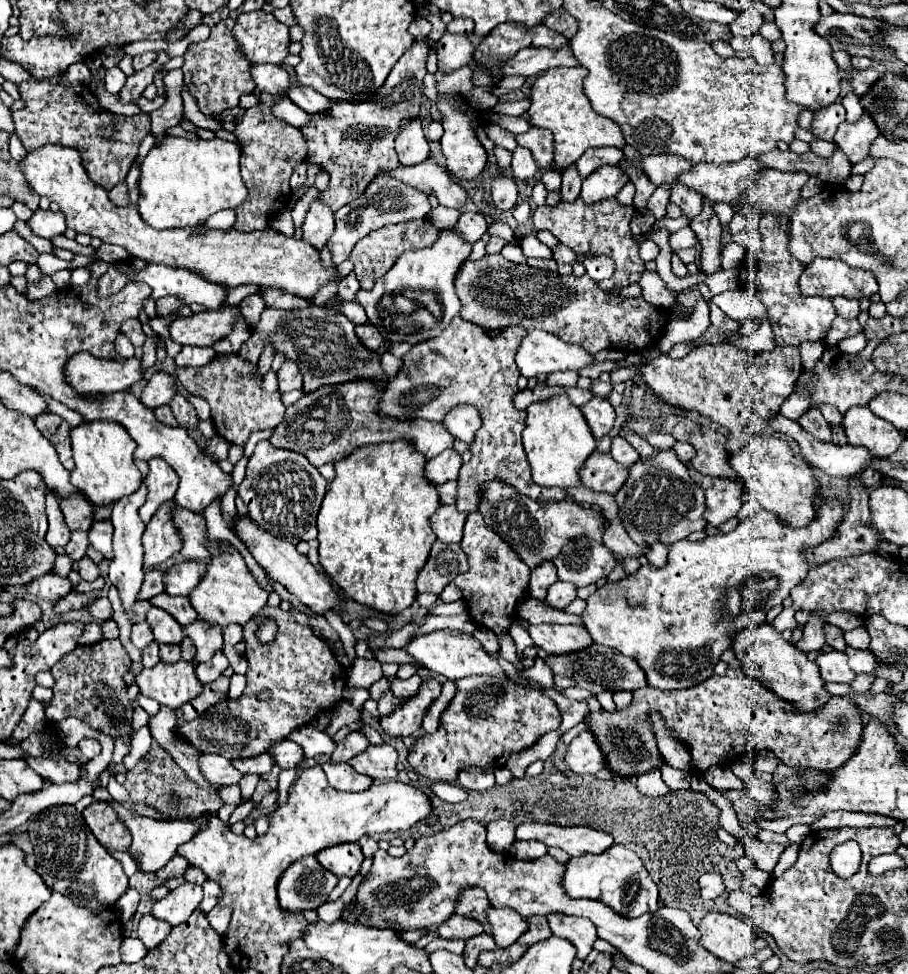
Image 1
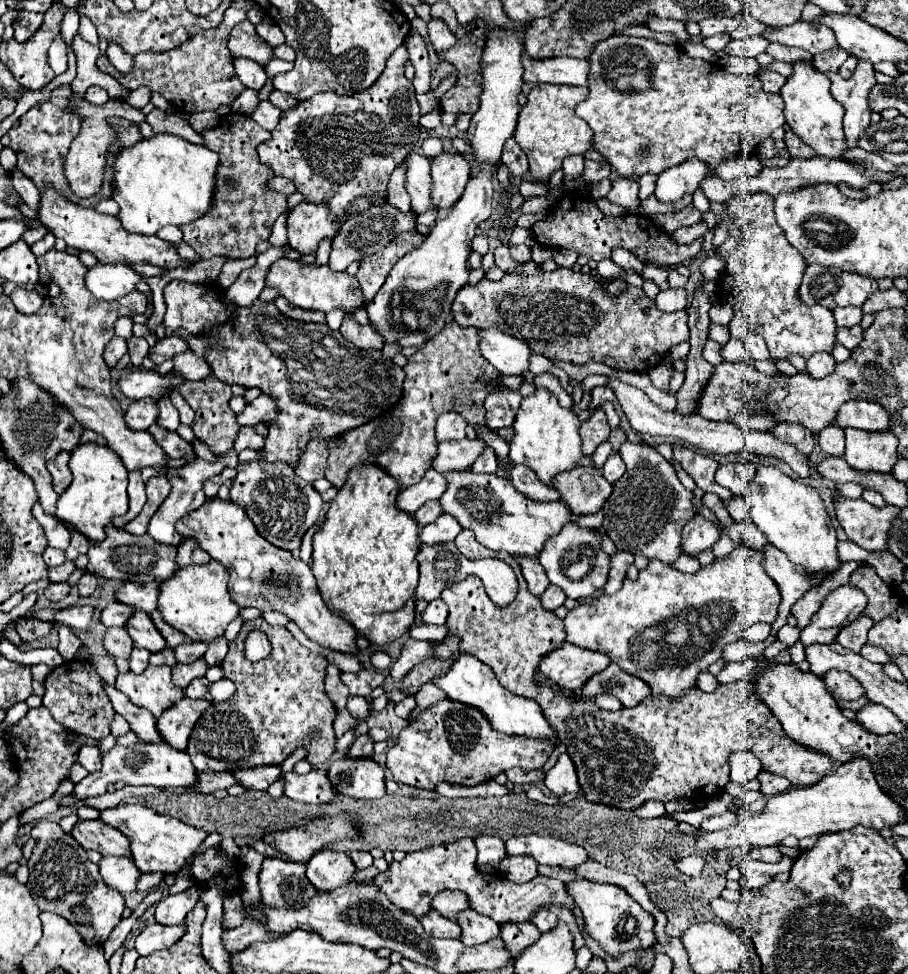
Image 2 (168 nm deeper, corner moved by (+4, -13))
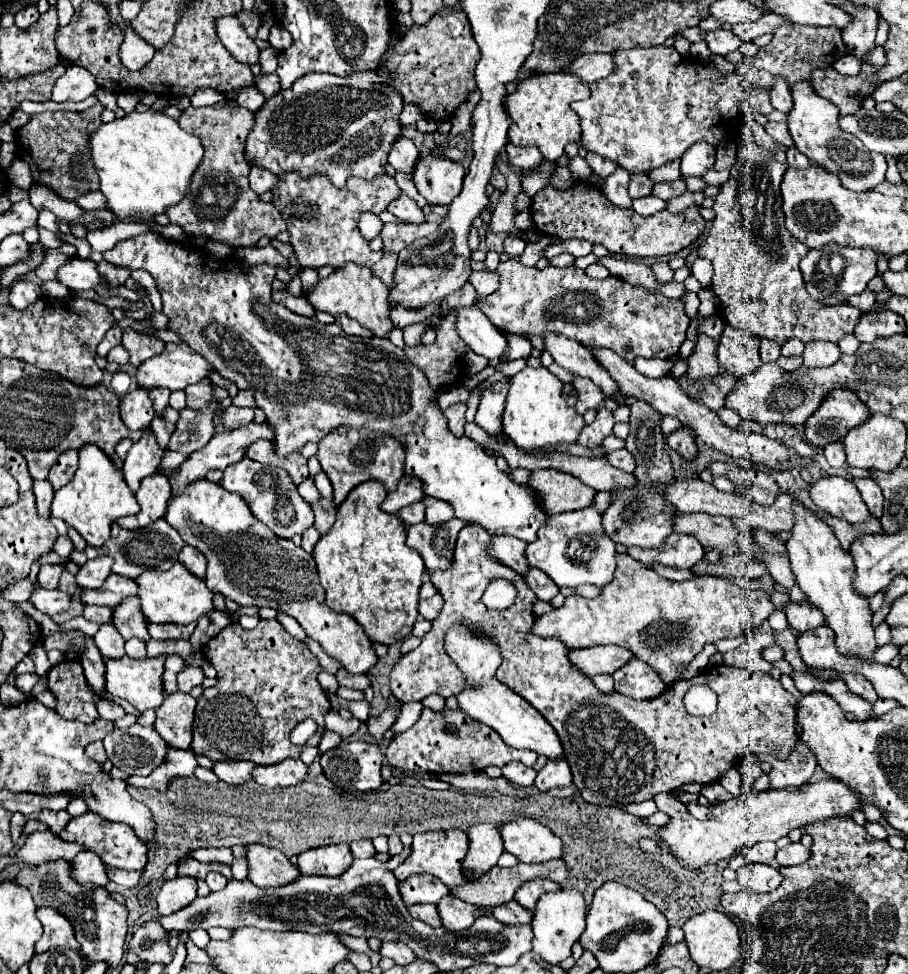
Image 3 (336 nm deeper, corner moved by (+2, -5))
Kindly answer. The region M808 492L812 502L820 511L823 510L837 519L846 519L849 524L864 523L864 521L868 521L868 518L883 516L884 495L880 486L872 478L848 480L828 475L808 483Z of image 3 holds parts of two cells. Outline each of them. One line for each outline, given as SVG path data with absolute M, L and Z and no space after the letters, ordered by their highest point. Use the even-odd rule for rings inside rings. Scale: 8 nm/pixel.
M828 475L808 483L808 492L820 511L846 519L849 524L864 523L873 517L853 480Z
M856 478L853 480L854 485L860 491L860 496L868 507L868 511L873 517L880 518L883 516L884 495L882 489L872 478Z

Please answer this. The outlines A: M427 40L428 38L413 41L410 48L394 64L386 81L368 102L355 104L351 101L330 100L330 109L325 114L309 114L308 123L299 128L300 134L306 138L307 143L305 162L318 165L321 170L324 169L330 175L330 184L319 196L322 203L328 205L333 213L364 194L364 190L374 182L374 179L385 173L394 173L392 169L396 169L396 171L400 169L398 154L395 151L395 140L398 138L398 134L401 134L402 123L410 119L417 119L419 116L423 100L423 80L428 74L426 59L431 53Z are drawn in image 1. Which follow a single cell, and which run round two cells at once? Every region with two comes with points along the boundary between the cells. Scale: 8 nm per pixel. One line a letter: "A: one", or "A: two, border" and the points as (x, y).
A: one

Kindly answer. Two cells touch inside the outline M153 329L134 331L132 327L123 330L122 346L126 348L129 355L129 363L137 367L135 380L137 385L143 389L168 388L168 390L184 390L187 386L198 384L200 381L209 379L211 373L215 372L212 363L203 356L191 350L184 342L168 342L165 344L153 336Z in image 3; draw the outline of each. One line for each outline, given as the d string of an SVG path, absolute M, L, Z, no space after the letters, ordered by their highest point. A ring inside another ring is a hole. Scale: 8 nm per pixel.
M132 327L123 330L122 346L129 355L129 363L134 367L140 366L147 358L161 354L165 343L153 336L153 329L134 331Z
M168 342L161 354L147 358L137 369L135 380L143 389L162 387L171 391L198 384L215 372L212 363L184 342Z

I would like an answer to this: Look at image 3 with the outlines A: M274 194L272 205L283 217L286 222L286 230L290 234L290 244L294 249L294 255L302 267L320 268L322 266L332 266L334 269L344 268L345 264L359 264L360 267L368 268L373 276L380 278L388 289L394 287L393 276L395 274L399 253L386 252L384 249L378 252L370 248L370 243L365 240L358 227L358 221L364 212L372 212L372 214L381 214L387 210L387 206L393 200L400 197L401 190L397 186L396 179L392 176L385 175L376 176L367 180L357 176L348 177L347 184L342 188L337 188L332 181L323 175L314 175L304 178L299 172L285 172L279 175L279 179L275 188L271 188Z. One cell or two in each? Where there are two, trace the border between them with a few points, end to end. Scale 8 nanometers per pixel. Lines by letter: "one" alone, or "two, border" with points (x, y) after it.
A: one

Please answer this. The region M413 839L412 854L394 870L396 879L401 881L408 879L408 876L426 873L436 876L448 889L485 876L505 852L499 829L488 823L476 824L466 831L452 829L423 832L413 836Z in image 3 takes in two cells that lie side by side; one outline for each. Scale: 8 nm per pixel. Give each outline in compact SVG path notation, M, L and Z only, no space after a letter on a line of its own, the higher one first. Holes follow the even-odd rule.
M476 824L465 832L468 835L468 850L462 864L462 872L467 881L475 881L497 865L505 850L499 829L492 824Z
M452 829L423 832L413 836L413 839L412 854L394 870L394 876L398 881L408 879L408 876L426 873L436 876L448 889L466 884L467 879L462 872L462 864L468 850L468 835L465 831Z

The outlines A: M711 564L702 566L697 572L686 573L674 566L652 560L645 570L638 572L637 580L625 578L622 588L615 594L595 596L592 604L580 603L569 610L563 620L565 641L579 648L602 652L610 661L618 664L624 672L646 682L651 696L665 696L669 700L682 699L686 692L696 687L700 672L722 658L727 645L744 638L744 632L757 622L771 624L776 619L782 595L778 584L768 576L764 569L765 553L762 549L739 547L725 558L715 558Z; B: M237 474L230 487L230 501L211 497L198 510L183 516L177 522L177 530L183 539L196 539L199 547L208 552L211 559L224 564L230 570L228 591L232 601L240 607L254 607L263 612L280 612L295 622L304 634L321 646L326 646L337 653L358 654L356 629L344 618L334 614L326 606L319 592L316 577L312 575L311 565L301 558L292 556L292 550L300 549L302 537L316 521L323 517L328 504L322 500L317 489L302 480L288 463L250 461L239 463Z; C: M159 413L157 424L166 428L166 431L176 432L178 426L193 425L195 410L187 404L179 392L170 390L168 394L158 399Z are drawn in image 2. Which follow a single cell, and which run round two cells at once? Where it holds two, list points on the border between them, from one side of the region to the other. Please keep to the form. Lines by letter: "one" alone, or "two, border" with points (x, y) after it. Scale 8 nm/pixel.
A: one
B: two, border (230, 501), (234, 501), (245, 512), (264, 538), (291, 552)
C: two, border (168, 394), (170, 401), (177, 409), (180, 423)

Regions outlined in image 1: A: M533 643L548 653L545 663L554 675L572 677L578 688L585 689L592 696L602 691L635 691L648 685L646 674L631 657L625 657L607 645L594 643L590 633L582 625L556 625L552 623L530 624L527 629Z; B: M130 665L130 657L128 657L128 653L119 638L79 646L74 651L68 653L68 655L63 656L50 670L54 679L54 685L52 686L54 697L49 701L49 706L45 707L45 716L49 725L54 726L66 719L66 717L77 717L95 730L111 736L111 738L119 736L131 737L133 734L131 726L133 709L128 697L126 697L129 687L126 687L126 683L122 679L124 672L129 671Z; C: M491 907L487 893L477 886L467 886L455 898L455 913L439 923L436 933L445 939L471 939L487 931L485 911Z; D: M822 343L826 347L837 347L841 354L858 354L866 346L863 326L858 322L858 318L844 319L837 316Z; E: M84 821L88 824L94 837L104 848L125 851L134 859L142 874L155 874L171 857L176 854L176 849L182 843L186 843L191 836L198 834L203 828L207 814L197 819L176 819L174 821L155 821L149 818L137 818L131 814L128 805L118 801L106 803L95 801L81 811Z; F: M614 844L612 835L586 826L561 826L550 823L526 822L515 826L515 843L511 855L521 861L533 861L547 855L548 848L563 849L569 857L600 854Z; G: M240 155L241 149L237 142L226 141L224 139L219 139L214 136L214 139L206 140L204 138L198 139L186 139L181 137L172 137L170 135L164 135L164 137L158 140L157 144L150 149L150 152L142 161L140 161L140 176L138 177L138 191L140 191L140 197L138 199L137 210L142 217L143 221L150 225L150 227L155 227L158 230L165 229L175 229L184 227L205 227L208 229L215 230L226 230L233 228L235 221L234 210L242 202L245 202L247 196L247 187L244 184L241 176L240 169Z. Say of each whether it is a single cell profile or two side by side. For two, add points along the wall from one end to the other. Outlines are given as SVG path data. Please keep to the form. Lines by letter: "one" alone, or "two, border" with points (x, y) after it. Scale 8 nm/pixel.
A: two, border (593, 644), (575, 653), (549, 656)
B: one
C: two, border (455, 913), (474, 918), (485, 925)
D: two, border (862, 332), (842, 338), (836, 346)
E: two, border (107, 803), (114, 809), (130, 833), (131, 838), (126, 848), (127, 851)
F: two, border (515, 840), (535, 839), (549, 847)
G: two, border (232, 210), (226, 208), (216, 211), (201, 225)

